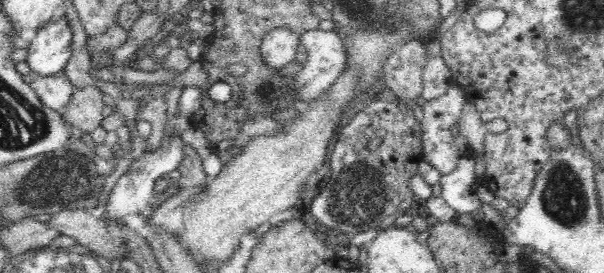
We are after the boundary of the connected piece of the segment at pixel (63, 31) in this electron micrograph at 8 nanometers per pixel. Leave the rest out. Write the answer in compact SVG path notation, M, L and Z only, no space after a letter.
M65 16L56 17L31 41L26 62L35 76L58 75L65 70L72 54L73 32L68 21Z

